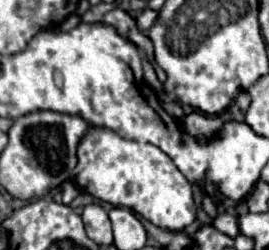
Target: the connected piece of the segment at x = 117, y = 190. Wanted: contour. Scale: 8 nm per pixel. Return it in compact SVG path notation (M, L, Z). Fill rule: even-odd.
M99 126L87 128L77 146L73 178L83 192L113 206L131 208L159 228L181 232L195 220L191 182L181 174L173 160L157 146L121 138L115 130Z

